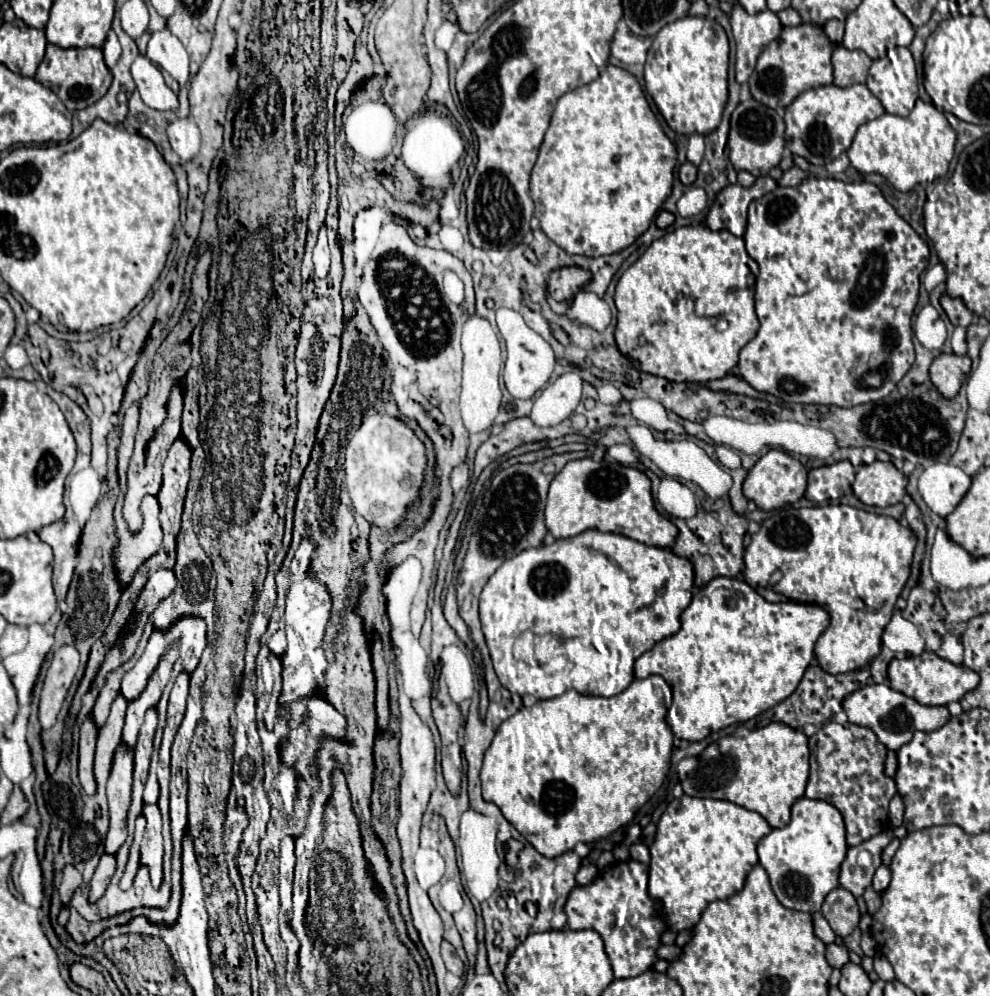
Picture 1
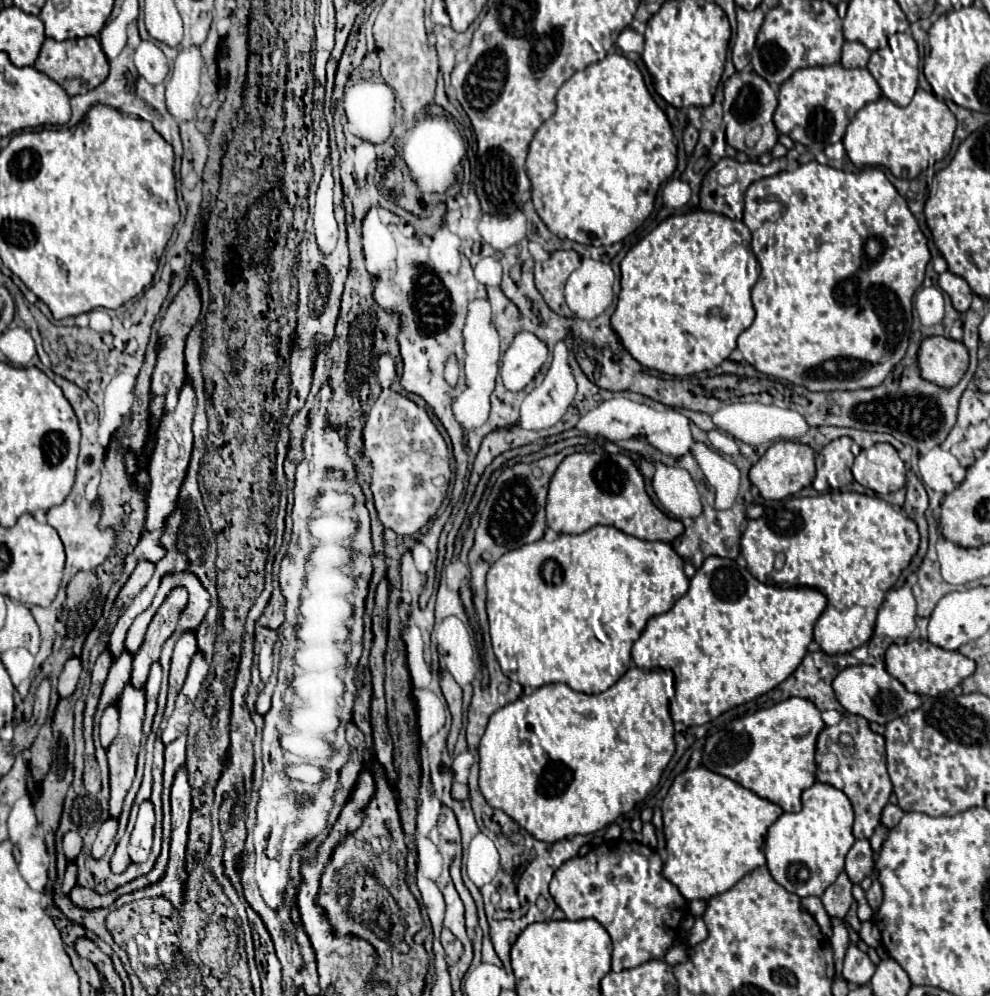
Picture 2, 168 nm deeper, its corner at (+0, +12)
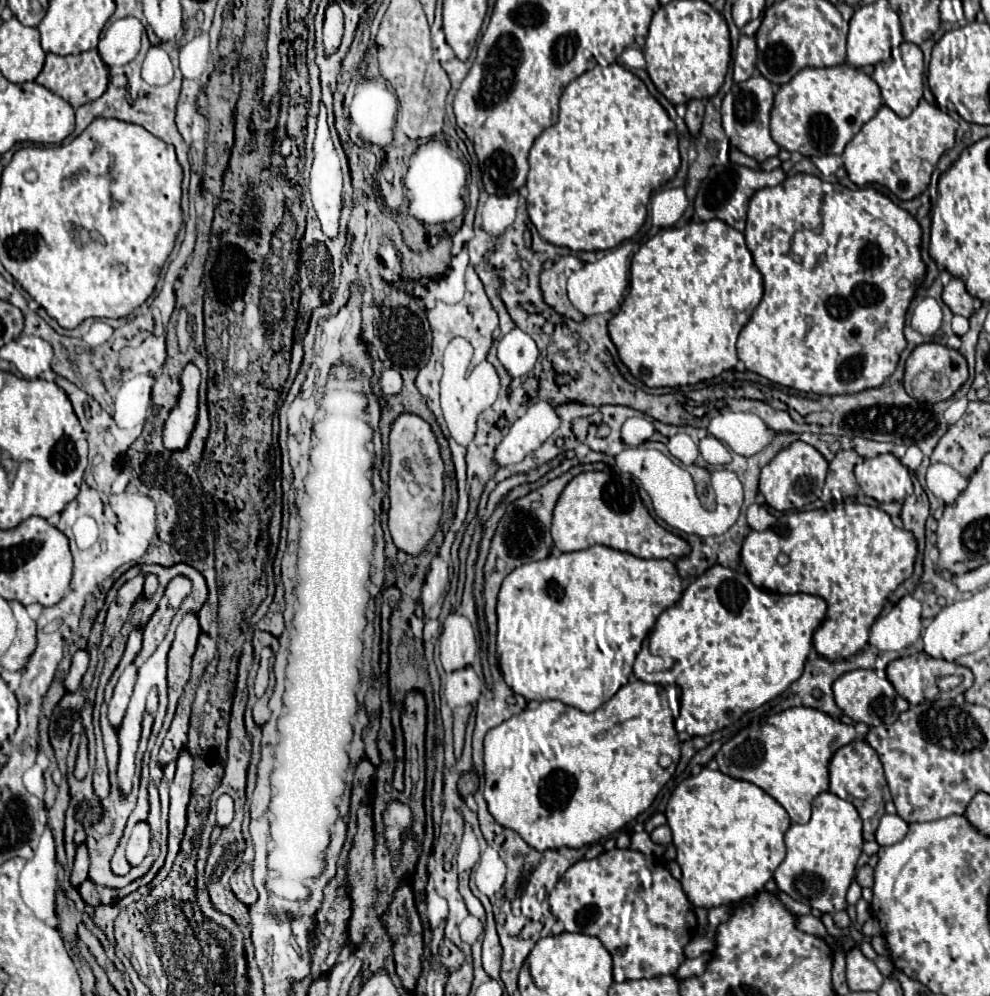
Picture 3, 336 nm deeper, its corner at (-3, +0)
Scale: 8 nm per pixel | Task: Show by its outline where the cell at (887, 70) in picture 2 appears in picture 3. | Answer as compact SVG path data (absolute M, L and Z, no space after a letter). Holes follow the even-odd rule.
M903 42L899 47L892 49L891 60L879 62L873 72L873 80L881 88L883 102L897 114L897 116L909 116L917 102L923 97L925 64L924 55L919 46Z

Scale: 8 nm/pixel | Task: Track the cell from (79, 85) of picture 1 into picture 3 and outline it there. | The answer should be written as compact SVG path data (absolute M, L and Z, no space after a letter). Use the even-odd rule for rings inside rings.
M87 50L77 56L47 54L45 66L35 82L45 86L47 90L51 90L53 94L61 96L63 100L67 100L73 108L79 108L79 106L103 96L103 92L107 90L107 84L109 84L109 68L105 66L105 62L101 60L97 50Z

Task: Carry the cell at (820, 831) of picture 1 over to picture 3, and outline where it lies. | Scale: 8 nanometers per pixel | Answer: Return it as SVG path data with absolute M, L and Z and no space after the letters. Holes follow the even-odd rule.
M831 792L819 794L813 800L811 820L807 824L791 824L785 832L785 846L787 856L773 874L777 890L827 914L847 908L845 894L853 880L855 864L863 846L861 818L855 806Z

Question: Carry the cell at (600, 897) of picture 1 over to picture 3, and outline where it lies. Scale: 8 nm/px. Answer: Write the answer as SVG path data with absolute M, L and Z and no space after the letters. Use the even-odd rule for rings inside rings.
M611 850L593 860L579 860L555 884L549 894L549 906L557 920L565 924L567 932L583 932L597 936L613 956L613 980L639 980L673 974L685 960L683 946L695 936L697 918L693 904L687 900L679 880L655 856L645 856L637 850Z

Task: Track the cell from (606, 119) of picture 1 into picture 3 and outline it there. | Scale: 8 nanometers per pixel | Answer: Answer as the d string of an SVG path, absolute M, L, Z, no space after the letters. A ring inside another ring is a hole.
M609 64L607 68L595 66L593 70L585 72L583 76L579 76L577 80L573 80L559 102L559 120L555 126L549 126L533 144L531 152L529 152L529 176L527 176L527 212L531 222L535 224L537 232L541 234L541 238L549 244L555 246L565 246L571 248L573 252L597 252L597 250L611 250L615 246L619 246L623 240L629 240L631 236L637 234L637 230L645 224L647 220L647 204L651 200L653 190L665 186L669 180L675 178L679 170L679 148L677 148L677 132L675 132L675 124L669 118L669 114L665 112L665 108L649 94L647 86L641 82L639 76L635 76L631 70L627 70L621 64Z

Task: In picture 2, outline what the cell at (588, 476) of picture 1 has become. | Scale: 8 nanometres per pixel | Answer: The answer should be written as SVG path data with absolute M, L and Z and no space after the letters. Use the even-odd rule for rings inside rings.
M578 452L564 458L564 462L558 466L550 482L548 500L546 500L546 522L548 522L548 528L556 530L558 534L582 534L592 526L602 524L602 526L612 526L624 534L636 536L640 540L662 540L662 542L672 542L684 532L684 526L680 520L666 516L654 506L654 502L646 494L646 486L638 466L624 454L600 456L596 452Z

